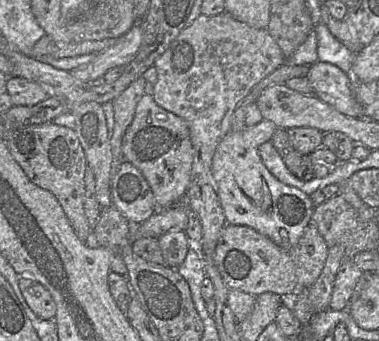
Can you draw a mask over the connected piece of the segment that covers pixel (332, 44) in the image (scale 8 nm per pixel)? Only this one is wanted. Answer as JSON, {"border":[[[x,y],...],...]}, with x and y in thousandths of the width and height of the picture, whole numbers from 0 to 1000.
{"border":[[[844,65],[831,73],[828,91],[839,120],[839,179],[879,188],[921,217],[934,185],[937,158],[887,114],[855,67]]]}

